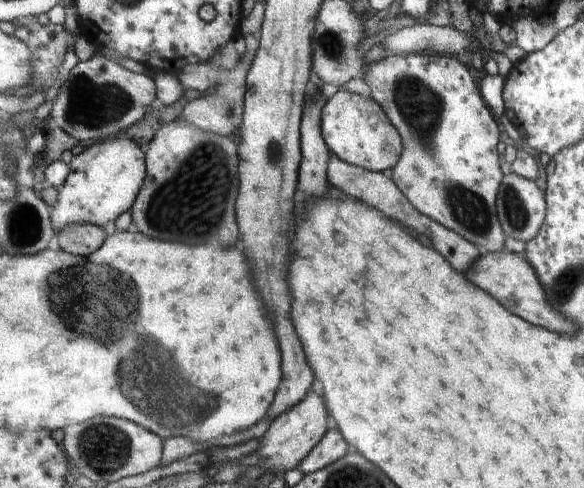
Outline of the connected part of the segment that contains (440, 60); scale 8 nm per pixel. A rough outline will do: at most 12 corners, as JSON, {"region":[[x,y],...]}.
{"region":[[455,56],[370,63],[404,132],[392,170],[420,214],[486,253],[500,128]]}

